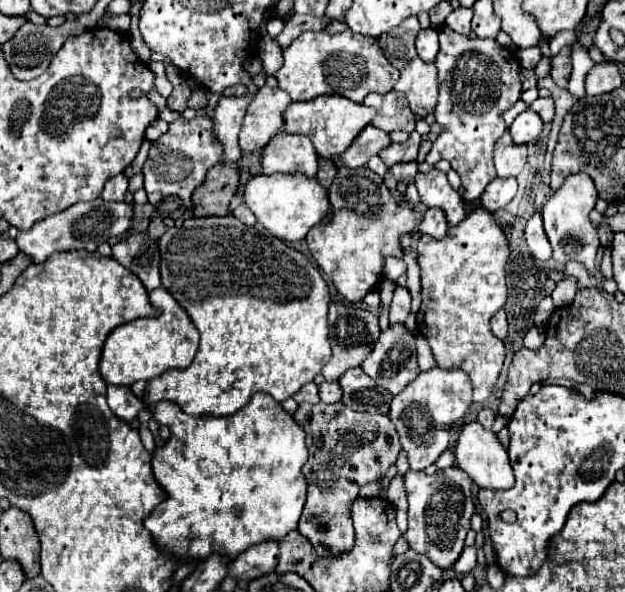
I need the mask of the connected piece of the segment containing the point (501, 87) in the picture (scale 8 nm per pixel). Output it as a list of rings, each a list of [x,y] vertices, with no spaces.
[[[447,26],[439,30],[439,42],[441,50],[435,58],[439,70],[439,102],[435,106],[435,120],[443,126],[443,132],[433,142],[425,160],[431,166],[439,160],[449,160],[451,168],[461,176],[463,198],[473,202],[479,200],[485,186],[497,178],[493,166],[493,144],[507,128],[503,112],[521,96],[519,60],[493,38],[469,40],[463,34],[451,32]]]

